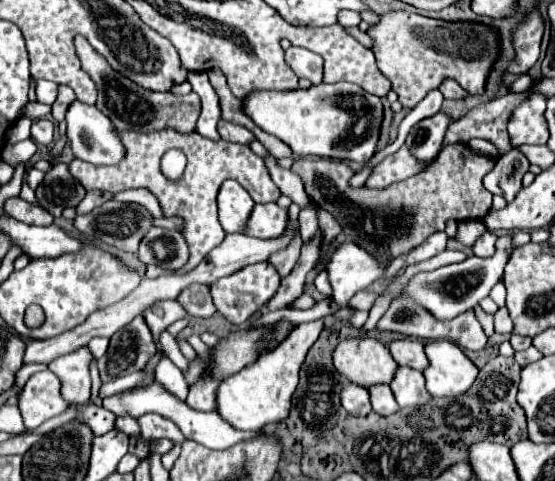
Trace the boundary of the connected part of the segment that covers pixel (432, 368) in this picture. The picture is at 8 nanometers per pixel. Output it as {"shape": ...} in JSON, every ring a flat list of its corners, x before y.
{"shape":[[437,340,425,346,429,368,423,372,427,390,435,398,457,398,465,394,477,380,479,368,465,356,465,352,449,342]]}

